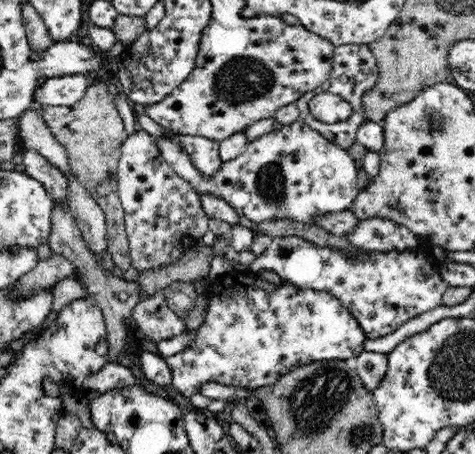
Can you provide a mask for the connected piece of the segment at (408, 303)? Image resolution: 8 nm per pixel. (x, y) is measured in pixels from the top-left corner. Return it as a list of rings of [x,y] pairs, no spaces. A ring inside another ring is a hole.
[[[277,236],[272,239],[269,247],[263,253],[257,255],[257,259],[248,266],[248,271],[258,274],[260,269],[273,270],[284,281],[291,282],[297,287],[326,291],[334,295],[359,322],[365,337],[377,339],[393,333],[412,317],[442,305],[442,297],[448,285],[441,277],[439,270],[441,264],[416,251],[419,251],[418,247],[405,251],[387,252],[362,250],[357,251],[355,255],[349,255],[340,249],[319,247],[317,244],[297,236]]]

